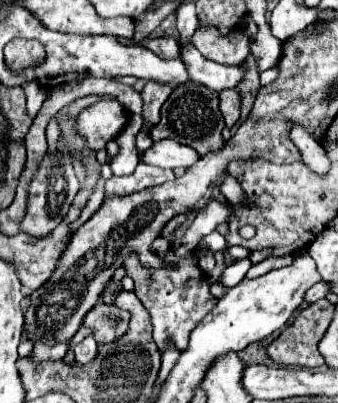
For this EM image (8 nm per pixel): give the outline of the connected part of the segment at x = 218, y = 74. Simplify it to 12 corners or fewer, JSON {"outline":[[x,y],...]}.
{"outline":[[187,42],[181,60],[195,82],[215,92],[235,88],[241,66],[223,66]]}

